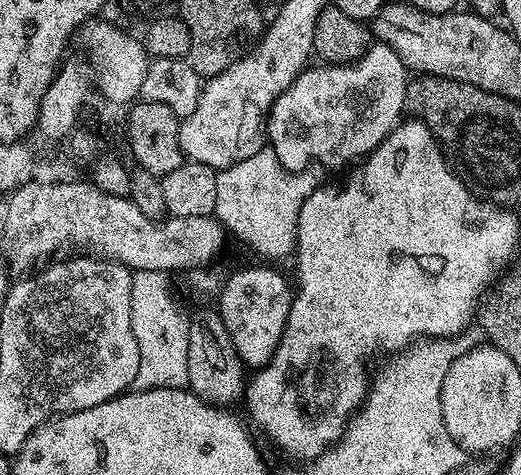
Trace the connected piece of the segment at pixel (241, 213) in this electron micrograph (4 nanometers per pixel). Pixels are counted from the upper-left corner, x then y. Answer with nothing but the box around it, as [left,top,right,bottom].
[215,147,319,263]

